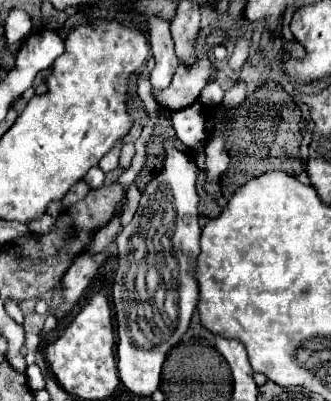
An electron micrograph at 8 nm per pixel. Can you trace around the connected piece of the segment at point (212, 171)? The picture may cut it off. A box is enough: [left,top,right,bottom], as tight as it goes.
[205,136,229,182]

